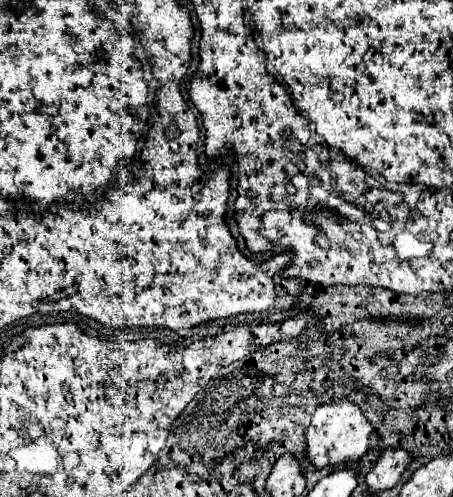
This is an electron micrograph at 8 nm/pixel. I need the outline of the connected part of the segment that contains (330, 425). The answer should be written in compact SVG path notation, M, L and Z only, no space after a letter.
M334 400L330 404L322 404L316 408L312 422L306 430L306 460L316 468L334 468L344 466L348 462L360 460L368 452L368 436L372 432L372 424L362 416L360 408L348 400Z

